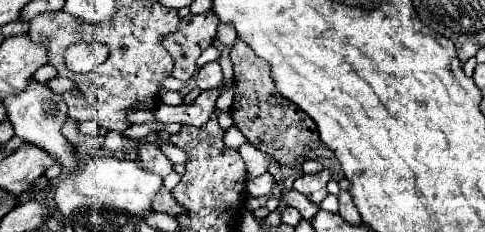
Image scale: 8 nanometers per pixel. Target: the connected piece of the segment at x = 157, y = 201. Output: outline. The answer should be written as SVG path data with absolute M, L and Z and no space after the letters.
M162 186L157 195L155 196L152 203L152 208L156 212L167 213L171 216L186 213L181 206L175 203L171 192L165 186Z

